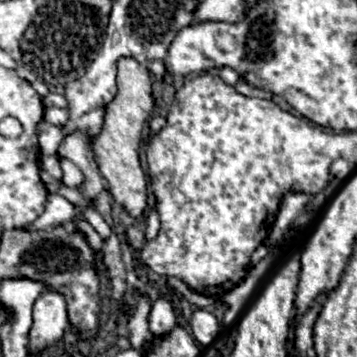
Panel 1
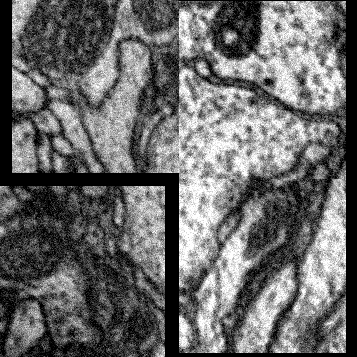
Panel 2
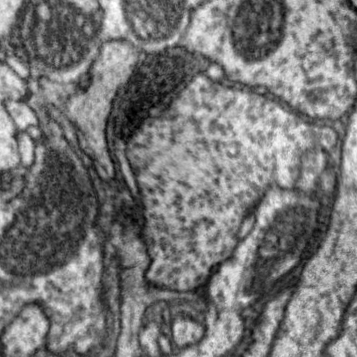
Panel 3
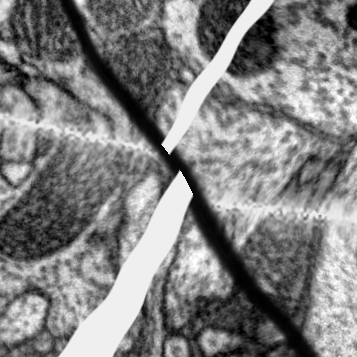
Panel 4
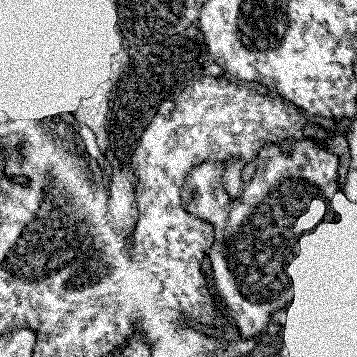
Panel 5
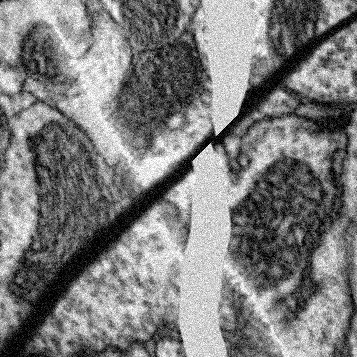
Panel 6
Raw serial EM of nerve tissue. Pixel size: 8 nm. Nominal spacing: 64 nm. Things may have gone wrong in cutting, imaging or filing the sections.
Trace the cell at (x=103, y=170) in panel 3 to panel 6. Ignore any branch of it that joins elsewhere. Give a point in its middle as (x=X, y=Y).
(x=103, y=71)

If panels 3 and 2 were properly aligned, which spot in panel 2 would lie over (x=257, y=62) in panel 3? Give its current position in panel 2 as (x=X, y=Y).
(x=241, y=60)

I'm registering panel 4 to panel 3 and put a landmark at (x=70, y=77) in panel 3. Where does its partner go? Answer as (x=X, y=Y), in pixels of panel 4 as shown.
(x=76, y=60)

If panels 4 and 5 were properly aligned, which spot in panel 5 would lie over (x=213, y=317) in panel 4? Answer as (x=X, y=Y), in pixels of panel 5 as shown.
(x=188, y=311)

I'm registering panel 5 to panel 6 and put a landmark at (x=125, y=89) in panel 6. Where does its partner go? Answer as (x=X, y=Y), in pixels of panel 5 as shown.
(x=121, y=79)

